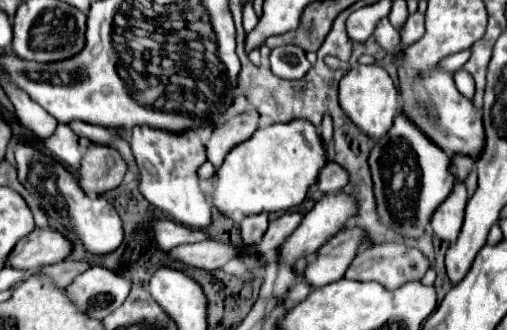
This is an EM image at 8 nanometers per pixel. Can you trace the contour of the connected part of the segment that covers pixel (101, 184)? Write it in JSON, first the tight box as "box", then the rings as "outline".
{"box":[78,144,126,196],"outline":[[[92,144],[82,158],[78,182],[86,194],[98,196],[108,190],[114,190],[122,182],[126,170],[126,162],[114,148]]]}

